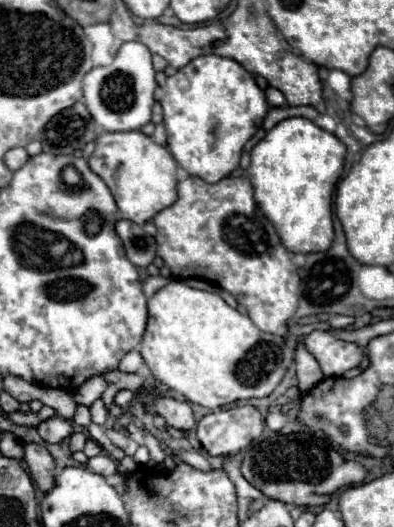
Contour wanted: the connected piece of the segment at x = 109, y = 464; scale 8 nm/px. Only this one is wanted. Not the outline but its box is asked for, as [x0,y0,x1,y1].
[87,454,117,476]

